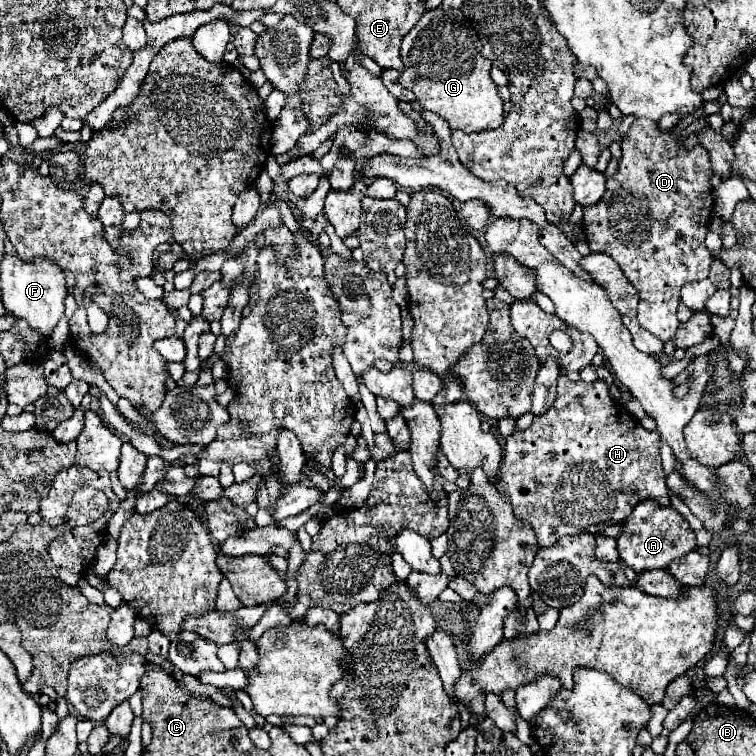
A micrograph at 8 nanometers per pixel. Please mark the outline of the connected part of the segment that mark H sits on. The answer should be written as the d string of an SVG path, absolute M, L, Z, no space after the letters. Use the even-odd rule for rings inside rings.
M560 376L558 380L558 390L556 390L556 400L554 404L540 416L534 416L534 422L530 424L530 428L526 430L518 430L516 434L512 434L508 440L506 440L506 446L504 446L504 458L502 458L502 464L500 464L500 470L498 470L498 478L500 480L494 480L494 488L504 496L504 500L514 508L514 514L528 520L532 526L534 526L534 532L536 532L536 538L538 538L538 546L550 546L554 544L556 540L560 540L562 536L566 534L600 534L606 526L610 524L620 524L624 522L634 506L646 498L652 498L656 500L662 508L672 508L672 500L668 496L668 488L666 488L666 472L662 468L662 460L660 460L660 436L656 436L656 430L648 432L640 426L640 422L618 402L610 396L610 390L608 390L608 384L604 380L596 380L596 382L584 382L584 380L578 380L578 382L570 382L566 376Z

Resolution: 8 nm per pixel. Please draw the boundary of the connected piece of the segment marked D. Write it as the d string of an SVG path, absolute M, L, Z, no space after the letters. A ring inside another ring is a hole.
M636 119L628 134L620 142L622 160L620 170L606 182L606 192L600 202L584 208L584 234L586 242L594 252L604 252L616 260L624 276L640 292L642 302L638 304L638 322L642 328L668 340L680 326L676 318L676 306L680 300L680 288L688 280L708 278L712 256L704 244L708 224L714 212L712 191L712 166L710 156L704 148L694 146L686 150L668 132L662 132L654 120Z

